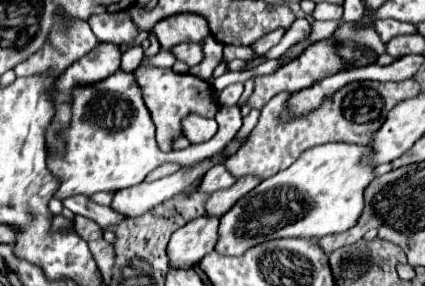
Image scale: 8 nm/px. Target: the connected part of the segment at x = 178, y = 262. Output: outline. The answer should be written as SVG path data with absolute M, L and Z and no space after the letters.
M195 218L183 228L179 228L167 246L169 266L177 270L195 268L205 254L215 248L219 218Z

